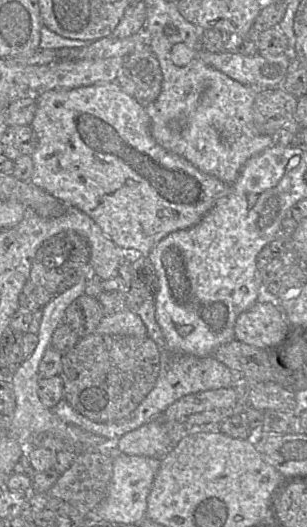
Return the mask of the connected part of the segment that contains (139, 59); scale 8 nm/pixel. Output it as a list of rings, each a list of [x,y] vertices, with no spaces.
[[[148,45],[137,46],[124,57],[115,83],[140,104],[149,104],[159,97],[162,80],[159,61]]]

